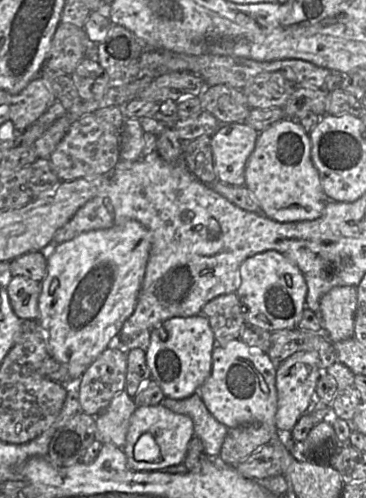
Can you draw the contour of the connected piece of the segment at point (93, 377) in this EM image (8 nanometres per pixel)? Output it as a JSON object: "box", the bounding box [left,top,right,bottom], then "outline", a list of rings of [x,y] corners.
{"box":[78,348,126,417],"outline":[[[106,348],[78,380],[81,410],[92,417],[99,415],[125,388],[126,351]]]}

